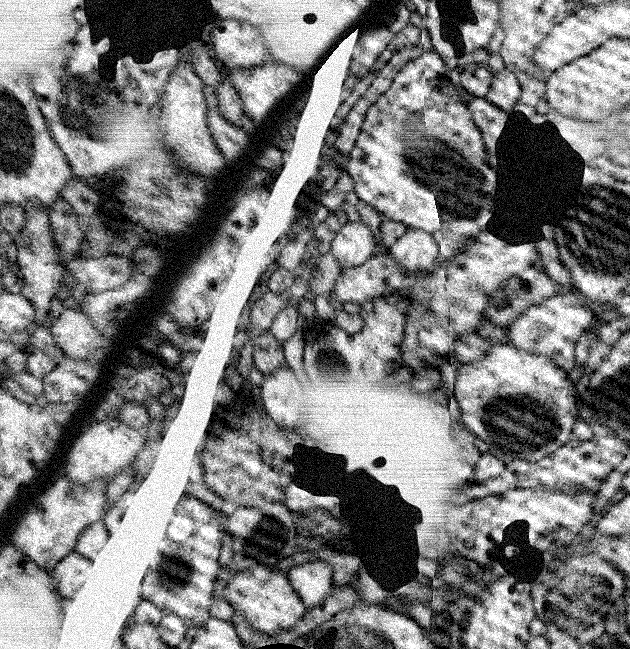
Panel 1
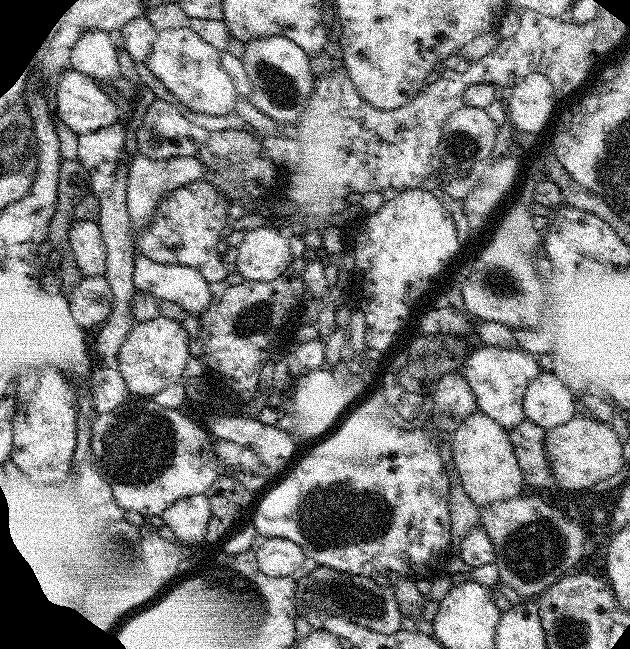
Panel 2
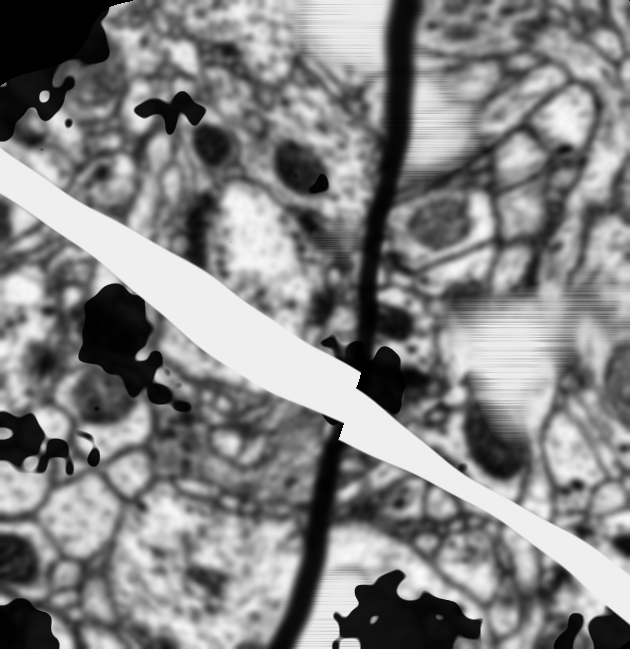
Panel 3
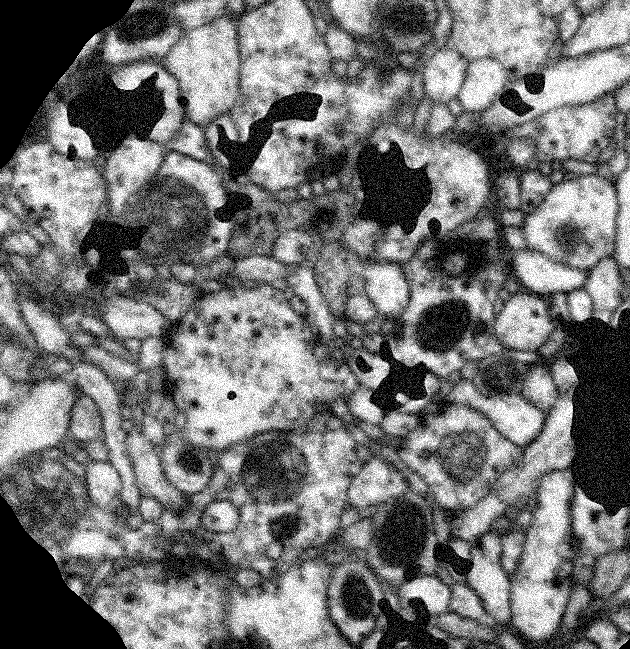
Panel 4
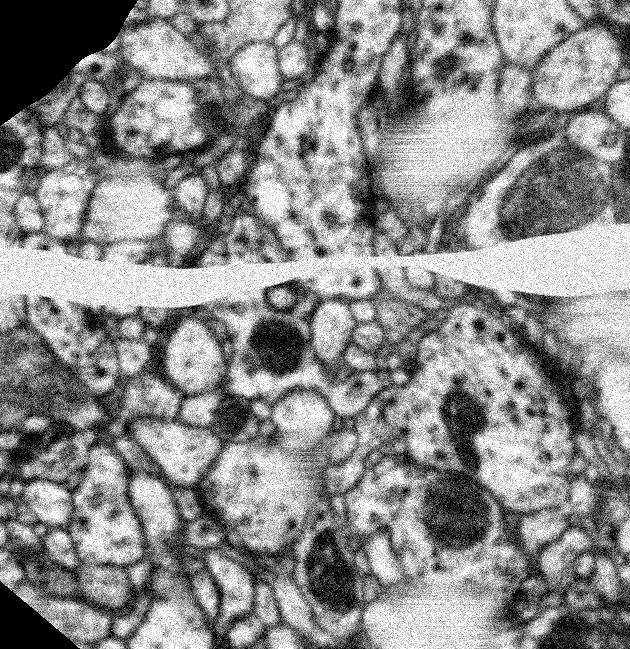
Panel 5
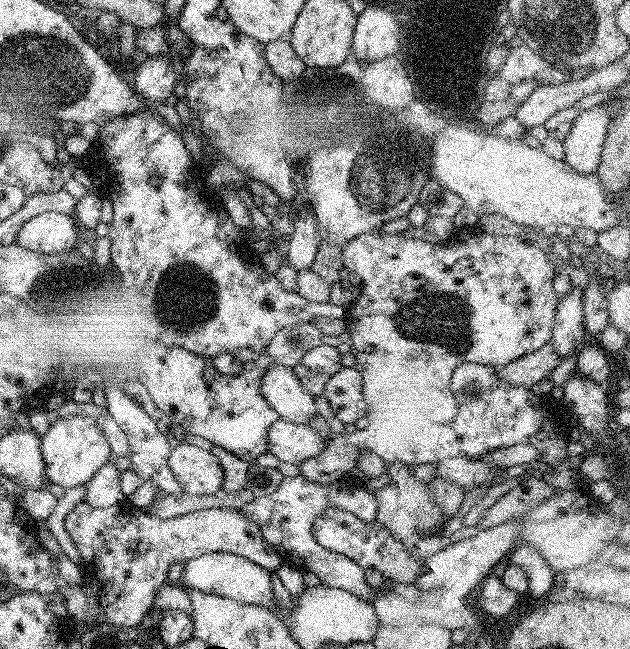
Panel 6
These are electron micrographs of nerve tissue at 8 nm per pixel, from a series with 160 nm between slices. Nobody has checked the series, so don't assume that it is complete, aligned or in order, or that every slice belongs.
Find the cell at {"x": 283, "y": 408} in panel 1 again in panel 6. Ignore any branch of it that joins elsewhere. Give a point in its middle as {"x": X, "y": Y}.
{"x": 291, "y": 442}

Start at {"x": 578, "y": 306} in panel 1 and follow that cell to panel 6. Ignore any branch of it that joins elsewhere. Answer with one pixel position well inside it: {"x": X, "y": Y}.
{"x": 150, "y": 450}

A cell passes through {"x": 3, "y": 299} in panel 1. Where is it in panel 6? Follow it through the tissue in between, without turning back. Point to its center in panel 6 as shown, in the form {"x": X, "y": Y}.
{"x": 629, "y": 309}

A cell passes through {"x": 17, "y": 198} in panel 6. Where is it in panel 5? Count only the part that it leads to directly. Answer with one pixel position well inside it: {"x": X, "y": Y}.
{"x": 206, "y": 3}

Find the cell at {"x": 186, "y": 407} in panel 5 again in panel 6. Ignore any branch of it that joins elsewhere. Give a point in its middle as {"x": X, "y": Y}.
{"x": 236, "y": 470}

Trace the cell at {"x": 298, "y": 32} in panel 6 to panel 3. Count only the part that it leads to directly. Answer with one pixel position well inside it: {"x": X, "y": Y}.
{"x": 14, "y": 482}

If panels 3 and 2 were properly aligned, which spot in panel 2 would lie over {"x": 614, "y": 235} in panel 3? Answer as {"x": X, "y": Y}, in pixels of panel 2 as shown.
{"x": 7, "y": 244}

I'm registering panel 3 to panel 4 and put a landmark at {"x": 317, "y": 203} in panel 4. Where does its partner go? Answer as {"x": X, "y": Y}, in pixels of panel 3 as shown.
{"x": 251, "y": 495}

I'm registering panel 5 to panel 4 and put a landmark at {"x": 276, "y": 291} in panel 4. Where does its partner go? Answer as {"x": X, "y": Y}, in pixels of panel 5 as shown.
{"x": 445, "y": 321}

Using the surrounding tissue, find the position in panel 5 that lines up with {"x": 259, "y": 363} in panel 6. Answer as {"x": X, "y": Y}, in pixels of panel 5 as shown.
{"x": 324, "y": 309}

